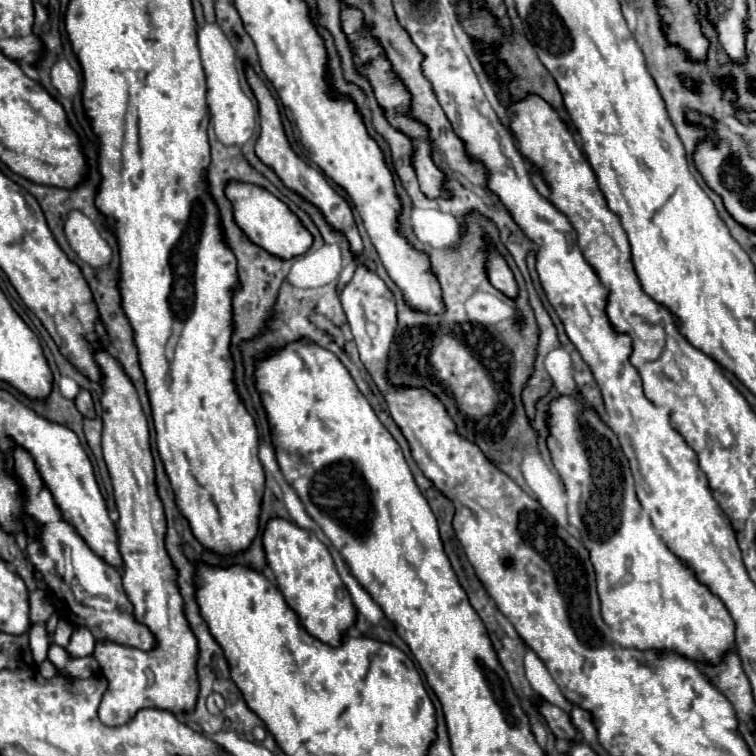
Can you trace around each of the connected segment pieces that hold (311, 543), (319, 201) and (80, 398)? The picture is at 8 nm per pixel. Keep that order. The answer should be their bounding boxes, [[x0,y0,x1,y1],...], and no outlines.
[[264,518,356,646],[246,66,362,254],[74,390,96,418]]

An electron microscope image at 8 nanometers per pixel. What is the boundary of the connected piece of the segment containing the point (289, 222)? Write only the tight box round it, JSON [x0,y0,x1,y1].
[224,180,314,260]

